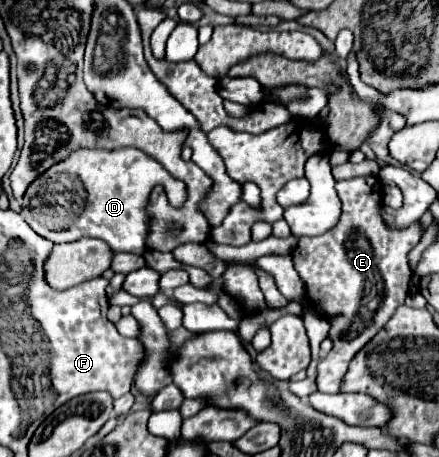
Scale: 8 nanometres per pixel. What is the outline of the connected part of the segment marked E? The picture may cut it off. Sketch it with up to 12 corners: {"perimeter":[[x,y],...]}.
{"perimeter":[[374,175],[337,181],[339,225],[291,253],[331,325],[317,389],[409,293],[421,221],[389,229]]}

